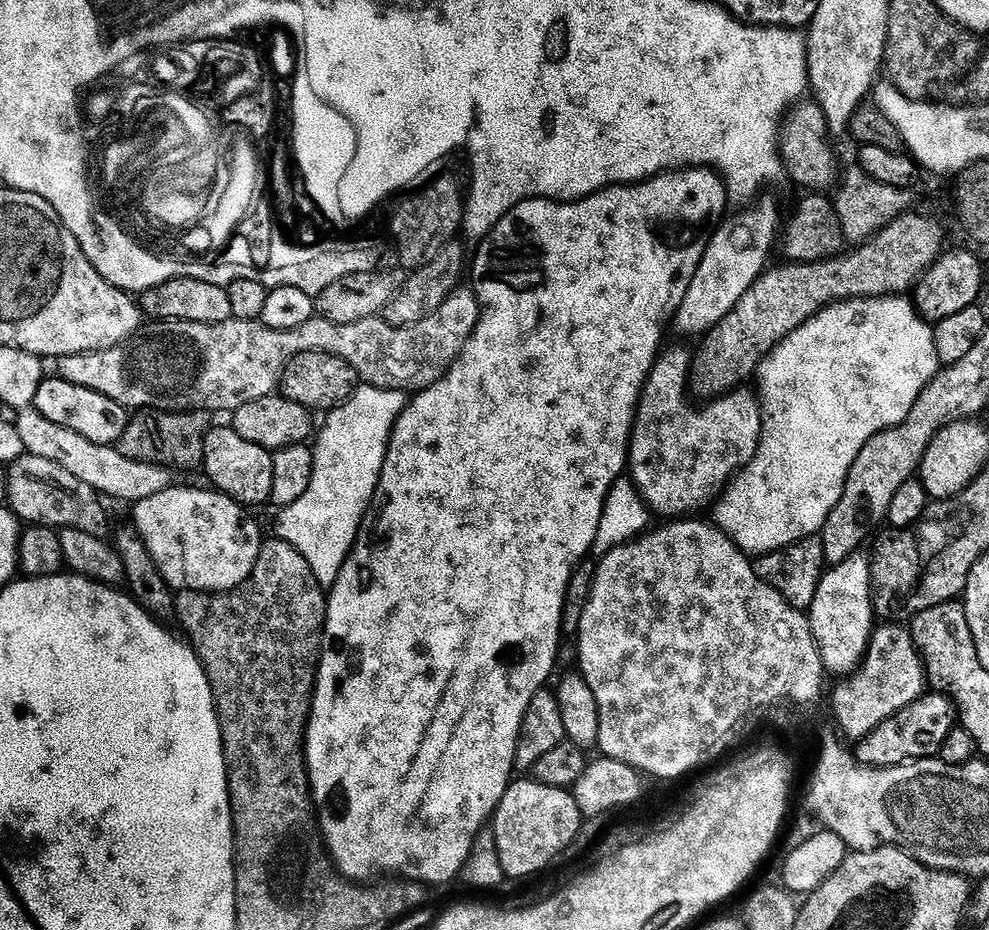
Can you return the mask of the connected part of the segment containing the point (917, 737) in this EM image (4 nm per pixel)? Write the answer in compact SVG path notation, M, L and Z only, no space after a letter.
M925 694L919 700L910 702L894 718L888 718L878 730L855 745L857 764L866 768L892 768L911 761L935 757L946 738L958 724L958 712L953 701L944 694Z

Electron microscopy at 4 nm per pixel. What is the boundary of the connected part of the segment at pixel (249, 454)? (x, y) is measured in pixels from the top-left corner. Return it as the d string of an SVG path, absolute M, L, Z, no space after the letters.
M231 426L209 427L204 436L202 472L208 475L208 480L212 483L209 485L215 491L238 501L245 509L251 510L259 504L267 505L272 499L272 452L262 446L254 446L254 442L246 442L246 438L242 438L242 434L238 434Z

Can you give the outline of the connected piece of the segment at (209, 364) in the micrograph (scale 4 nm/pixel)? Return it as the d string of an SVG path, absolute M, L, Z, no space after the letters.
M319 316L313 317L310 322L306 322L303 326L295 327L294 330L271 330L259 320L240 320L232 317L226 322L222 323L196 323L186 322L185 320L167 320L167 321L151 321L141 329L141 336L132 337L129 340L129 347L132 348L132 360L136 364L142 364L142 368L64 368L58 372L59 377L70 382L72 385L85 386L88 390L94 390L96 393L102 394L104 397L110 398L111 401L118 402L123 408L129 410L155 410L155 411L168 411L168 412L181 412L191 410L205 410L214 412L218 410L231 414L236 412L248 402L248 398L252 398L252 372L278 372L283 374L286 366L296 356L302 353L330 353L335 357L348 358L348 344L352 344L352 340L356 340L356 336L352 336L352 332L348 332L348 328L356 328L354 323L338 324L330 322L328 319L322 319Z

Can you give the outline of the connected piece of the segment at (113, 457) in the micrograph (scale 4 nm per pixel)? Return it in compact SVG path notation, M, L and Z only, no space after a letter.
M35 407L23 409L14 420L20 432L27 455L38 458L50 458L50 462L58 462L65 470L70 470L74 478L86 482L101 497L113 496L116 500L135 502L142 498L150 498L150 494L162 494L162 490L173 487L173 473L157 464L147 464L131 460L121 454L119 447L111 444L95 444L74 430L66 430L66 426L58 426L58 422L50 422Z

